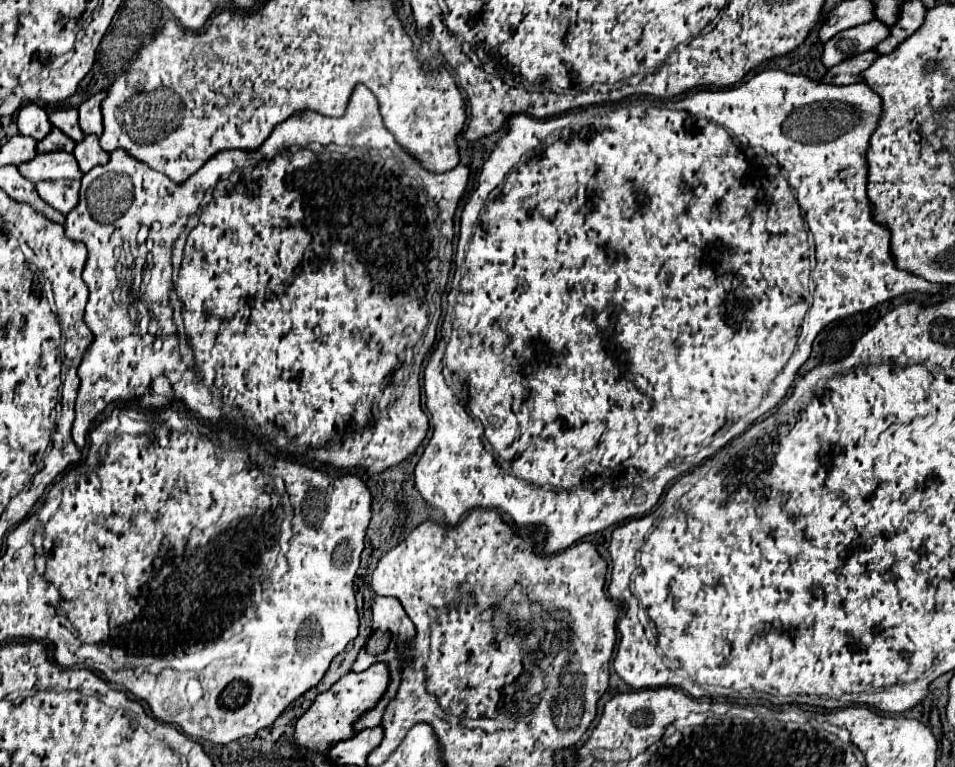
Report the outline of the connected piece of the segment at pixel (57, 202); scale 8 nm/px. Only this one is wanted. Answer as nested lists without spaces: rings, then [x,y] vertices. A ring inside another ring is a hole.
[[[39,182],[37,192],[61,214],[69,214],[79,204],[79,182]]]

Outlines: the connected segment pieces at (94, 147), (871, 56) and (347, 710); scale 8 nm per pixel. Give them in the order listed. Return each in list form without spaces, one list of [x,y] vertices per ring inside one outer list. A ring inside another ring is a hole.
[[[87,136],[83,142],[79,142],[73,150],[79,166],[83,172],[89,172],[95,166],[101,166],[109,162],[109,152],[105,152],[99,144],[99,136]]]
[[[869,50],[869,52],[865,52],[865,54],[859,54],[857,58],[849,58],[849,60],[841,62],[841,66],[833,66],[833,68],[825,74],[823,82],[827,82],[827,84],[837,84],[837,86],[855,84],[855,82],[865,82],[865,80],[861,78],[861,74],[877,60],[877,56],[879,56],[879,52]]]
[[[377,662],[369,666],[365,672],[349,672],[339,682],[335,682],[327,692],[319,694],[313,702],[313,706],[297,720],[295,726],[295,744],[299,748],[311,748],[311,750],[327,750],[335,742],[353,738],[355,722],[375,708],[375,704],[383,698],[387,686],[389,686],[389,666],[385,662]]]

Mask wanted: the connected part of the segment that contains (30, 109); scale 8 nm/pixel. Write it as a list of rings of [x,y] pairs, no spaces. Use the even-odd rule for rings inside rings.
[[[25,104],[19,110],[17,126],[19,126],[21,134],[31,136],[35,140],[43,140],[53,130],[53,124],[49,122],[47,112],[37,104]]]

